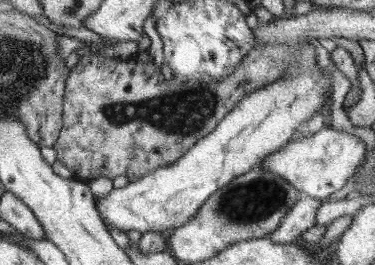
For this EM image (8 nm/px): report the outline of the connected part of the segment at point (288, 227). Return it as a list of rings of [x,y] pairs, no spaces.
[[[302,194],[297,200],[297,203],[291,208],[291,211],[283,217],[281,225],[268,236],[269,239],[278,244],[291,244],[302,233],[311,229],[315,224],[315,217],[317,217],[317,208],[327,198],[315,199]]]

